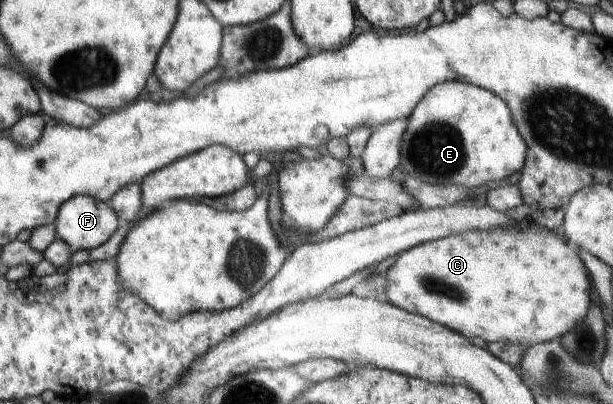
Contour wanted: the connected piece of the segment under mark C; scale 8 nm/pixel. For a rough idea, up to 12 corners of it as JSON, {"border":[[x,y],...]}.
{"border":[[466,230],[402,252],[389,302],[524,348],[595,287],[552,230]]}

